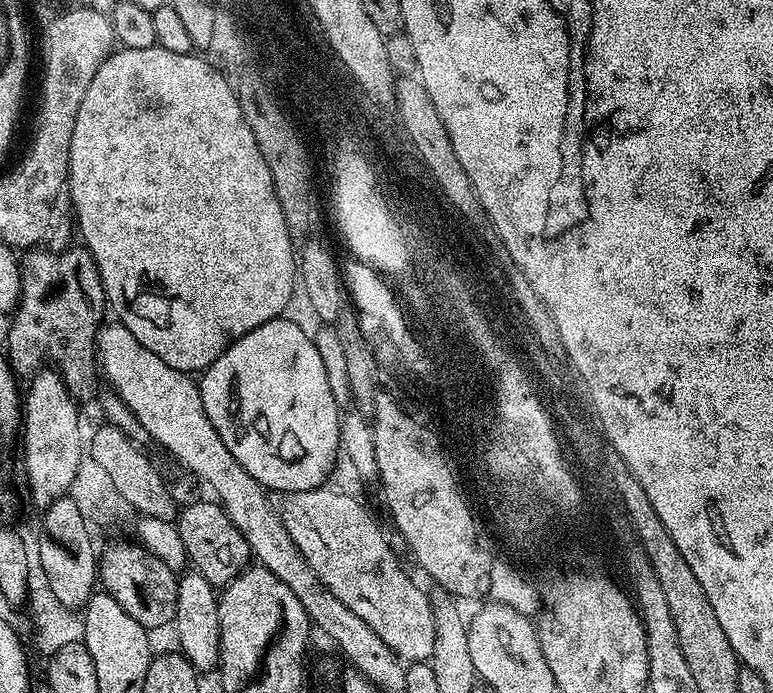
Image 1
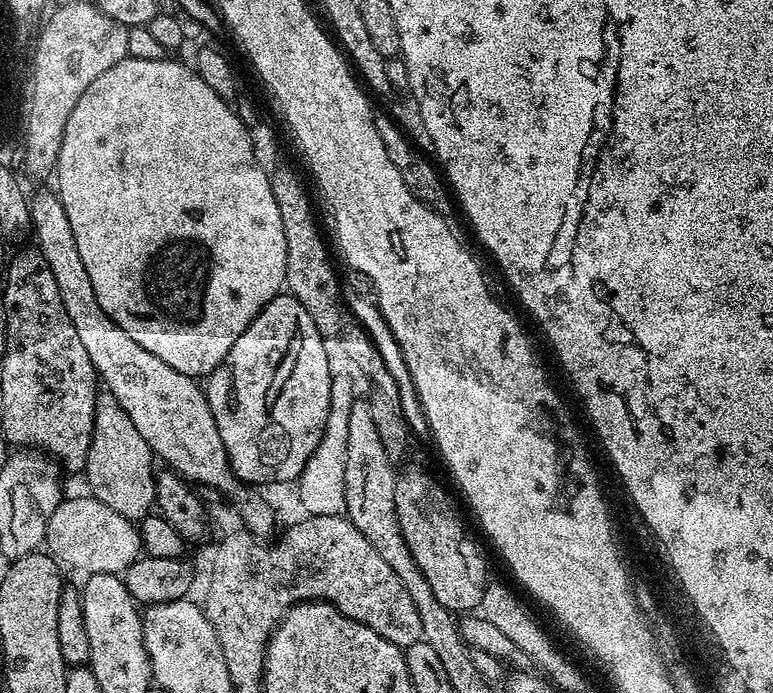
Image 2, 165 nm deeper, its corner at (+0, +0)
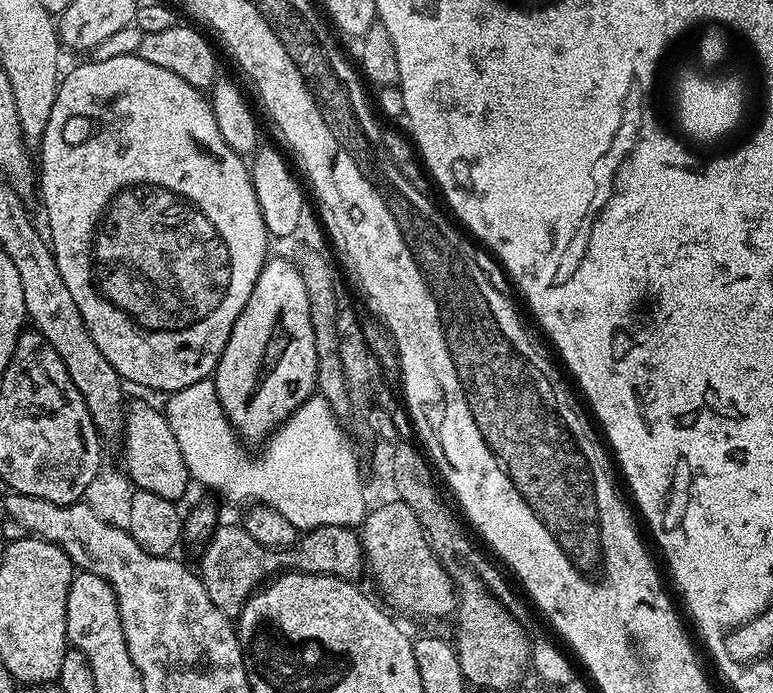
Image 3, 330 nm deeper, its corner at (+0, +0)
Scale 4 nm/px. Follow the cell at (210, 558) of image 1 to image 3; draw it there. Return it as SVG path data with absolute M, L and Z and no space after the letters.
M136 404L133 408L131 405L124 418L122 443L122 468L128 480L139 490L150 490L150 494L158 494L158 498L180 502L188 492L190 477L186 458L182 458L182 449L178 447L178 438L174 438L174 430L170 430L167 415L152 404Z

